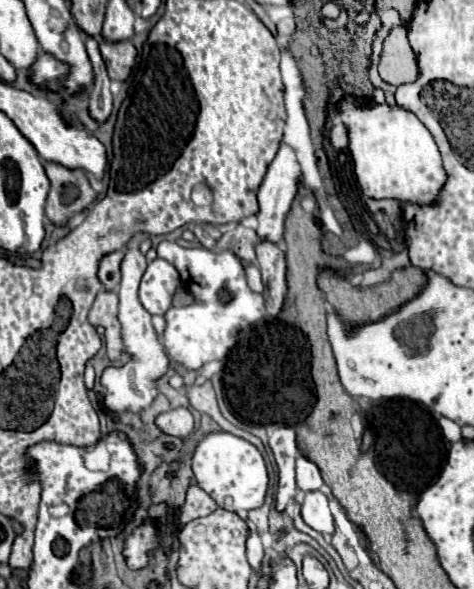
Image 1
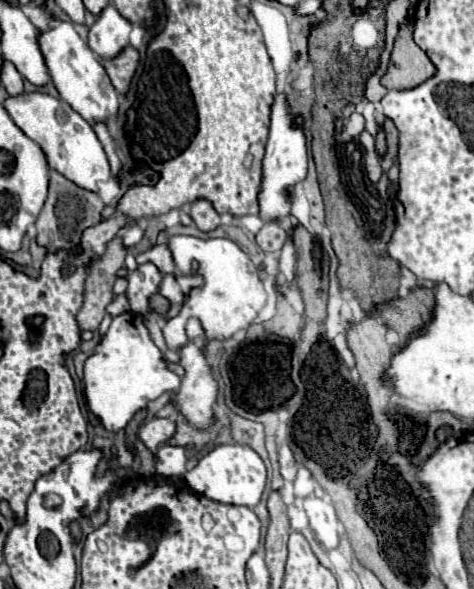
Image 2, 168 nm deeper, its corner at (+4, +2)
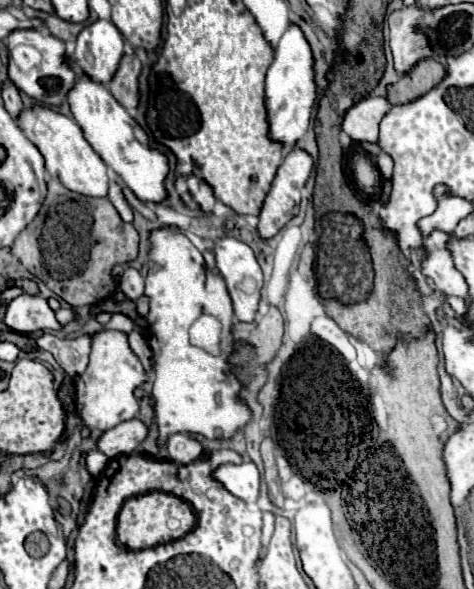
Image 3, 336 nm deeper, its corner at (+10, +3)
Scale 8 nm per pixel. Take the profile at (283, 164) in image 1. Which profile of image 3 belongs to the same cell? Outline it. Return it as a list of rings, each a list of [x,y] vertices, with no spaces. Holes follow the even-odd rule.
[[[289,26],[275,50],[275,60],[267,72],[265,80],[265,108],[269,120],[269,138],[283,144],[285,150],[295,148],[311,120],[311,110],[315,104],[315,82],[313,82],[313,54],[297,26]]]

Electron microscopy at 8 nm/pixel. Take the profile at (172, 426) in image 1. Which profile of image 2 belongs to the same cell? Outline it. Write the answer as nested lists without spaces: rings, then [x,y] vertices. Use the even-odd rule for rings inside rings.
[[[151,419],[143,423],[137,431],[137,437],[155,453],[161,443],[175,435],[175,423],[171,419]]]

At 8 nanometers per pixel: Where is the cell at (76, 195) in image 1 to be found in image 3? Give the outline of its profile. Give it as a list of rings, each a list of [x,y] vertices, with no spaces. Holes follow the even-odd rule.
[[[57,178],[49,180],[49,194],[35,220],[17,236],[11,252],[21,264],[41,278],[55,296],[73,308],[93,306],[115,294],[111,268],[135,260],[139,254],[139,234],[125,224],[107,198],[89,198],[67,190]]]

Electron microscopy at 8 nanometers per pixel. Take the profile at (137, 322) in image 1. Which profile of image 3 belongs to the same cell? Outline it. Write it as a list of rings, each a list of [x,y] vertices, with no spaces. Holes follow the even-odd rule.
[[[99,330],[91,338],[91,356],[87,370],[79,376],[77,384],[77,414],[87,428],[111,430],[117,424],[131,420],[139,412],[139,402],[135,398],[135,388],[149,380],[143,364],[129,346],[129,338],[119,330]]]

